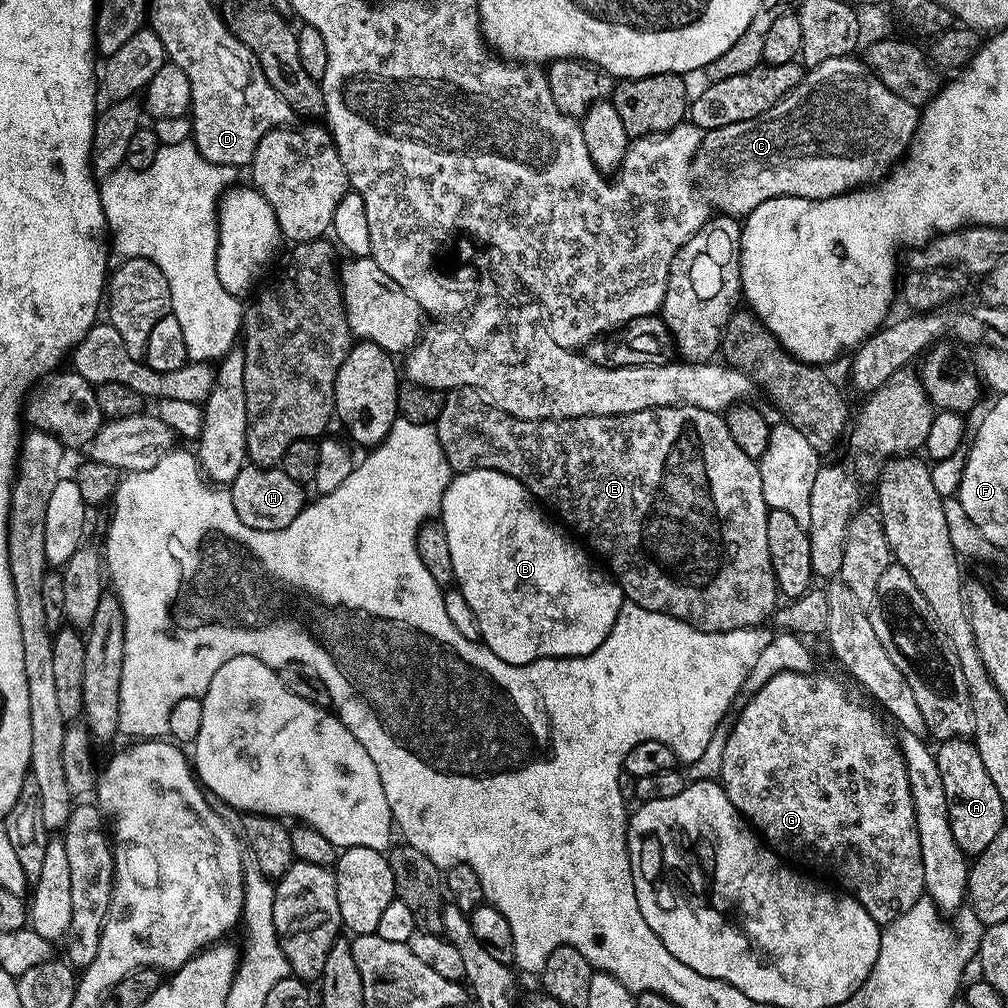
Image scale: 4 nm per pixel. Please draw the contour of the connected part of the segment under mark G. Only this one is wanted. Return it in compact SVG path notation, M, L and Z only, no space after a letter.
M813 670L806 673L778 673L777 676L770 678L756 694L748 698L745 708L738 712L737 720L731 721L718 780L723 784L724 793L728 795L730 802L734 802L734 806L740 811L740 815L781 857L789 861L797 860L797 862L792 861L797 865L820 864L822 871L829 872L830 875L840 879L839 887L847 895L853 896L864 907L866 914L870 914L870 918L874 918L881 926L887 926L906 910L910 910L910 906L914 906L914 902L925 895L924 875L922 874L922 846L918 842L918 826L914 818L914 802L910 798L910 782L908 768L904 765L904 753L898 747L897 737L888 733L888 728L884 725L885 717L875 707L872 708L859 704L848 693L847 686L838 677L831 676L828 672Z

